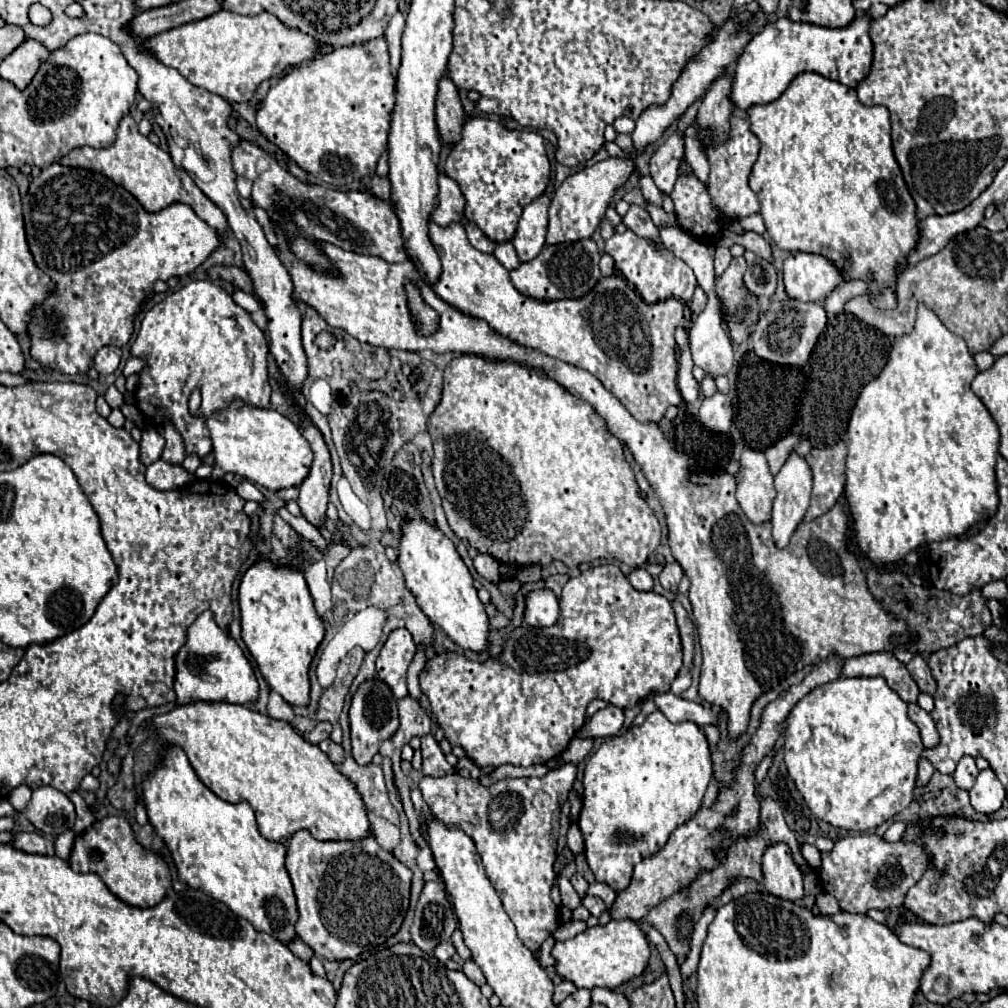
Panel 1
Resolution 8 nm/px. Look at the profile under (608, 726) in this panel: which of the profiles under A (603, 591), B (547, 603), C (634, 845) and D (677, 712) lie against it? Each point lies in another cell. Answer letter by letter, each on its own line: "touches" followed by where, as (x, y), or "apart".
A: touches (617, 706)
B: apart
C: touches (611, 736)
D: apart

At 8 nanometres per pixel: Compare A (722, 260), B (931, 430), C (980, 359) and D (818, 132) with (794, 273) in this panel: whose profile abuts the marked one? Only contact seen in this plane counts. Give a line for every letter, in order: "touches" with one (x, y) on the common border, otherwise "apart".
A: apart
B: apart
C: apart
D: touches (822, 256)

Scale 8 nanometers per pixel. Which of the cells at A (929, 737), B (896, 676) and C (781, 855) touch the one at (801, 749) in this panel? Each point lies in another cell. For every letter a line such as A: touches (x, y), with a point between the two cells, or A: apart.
A: touches (914, 724)
B: touches (878, 677)
C: apart

